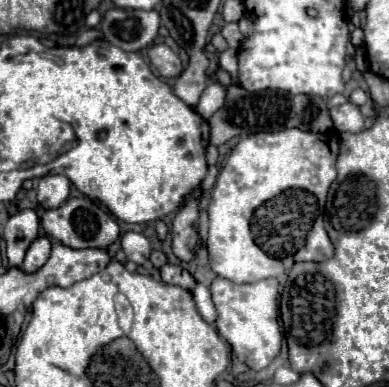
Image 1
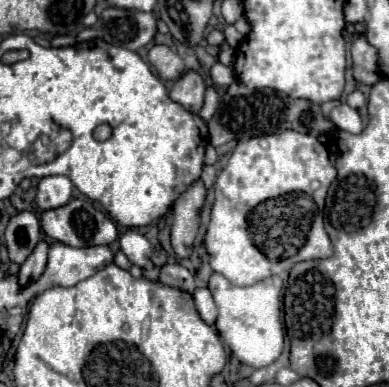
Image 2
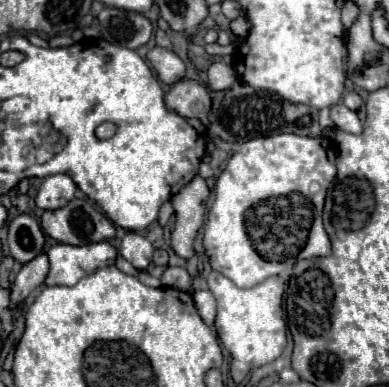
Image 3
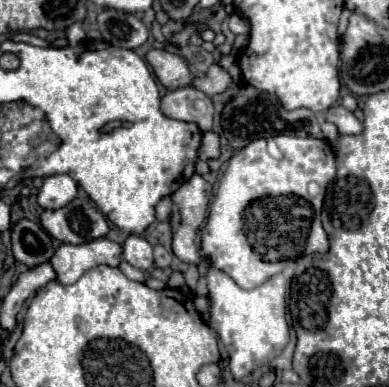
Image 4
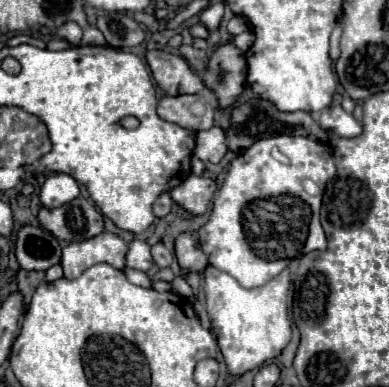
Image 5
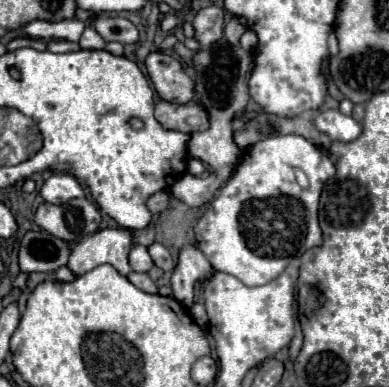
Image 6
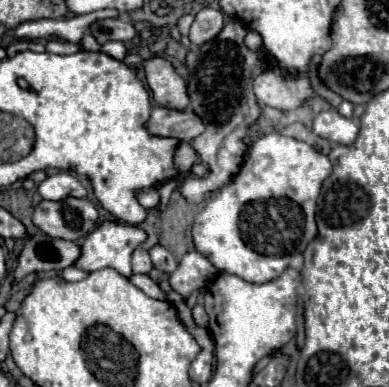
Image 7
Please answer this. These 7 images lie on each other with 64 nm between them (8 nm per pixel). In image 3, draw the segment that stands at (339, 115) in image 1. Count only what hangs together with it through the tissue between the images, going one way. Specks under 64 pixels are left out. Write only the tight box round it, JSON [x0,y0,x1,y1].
[330,104,362,134]

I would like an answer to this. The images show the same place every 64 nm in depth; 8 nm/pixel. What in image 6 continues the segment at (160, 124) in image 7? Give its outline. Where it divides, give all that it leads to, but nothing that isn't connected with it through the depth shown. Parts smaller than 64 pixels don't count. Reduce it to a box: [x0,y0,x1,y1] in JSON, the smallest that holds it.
[154,100,208,134]

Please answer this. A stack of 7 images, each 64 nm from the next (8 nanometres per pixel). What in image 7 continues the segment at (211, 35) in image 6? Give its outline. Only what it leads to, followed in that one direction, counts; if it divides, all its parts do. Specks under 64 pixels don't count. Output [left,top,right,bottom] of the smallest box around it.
[190,8,224,46]

